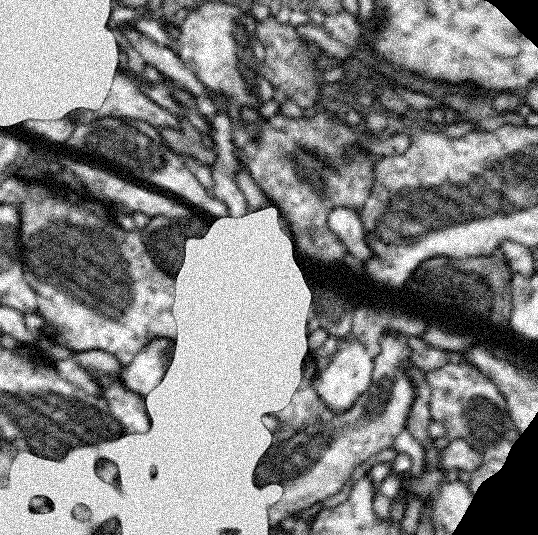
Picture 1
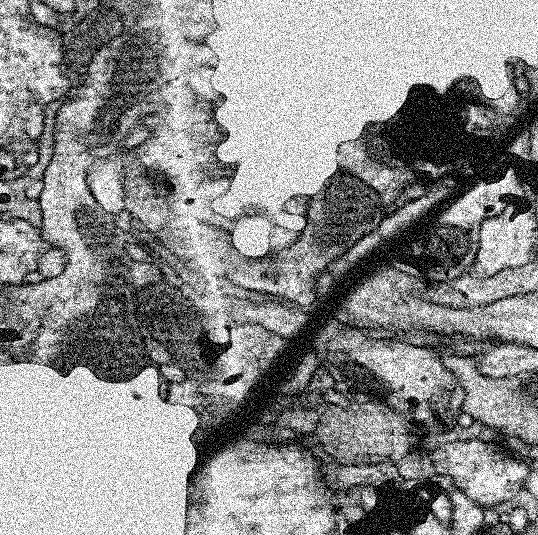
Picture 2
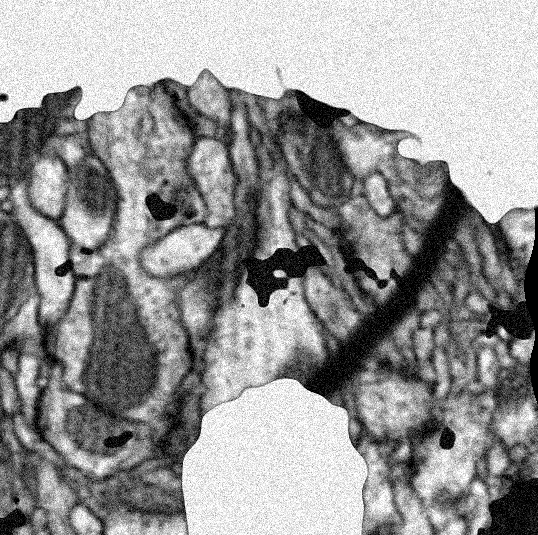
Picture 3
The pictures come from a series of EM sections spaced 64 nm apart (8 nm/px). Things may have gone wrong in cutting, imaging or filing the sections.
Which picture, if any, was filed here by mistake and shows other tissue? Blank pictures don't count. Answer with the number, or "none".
none

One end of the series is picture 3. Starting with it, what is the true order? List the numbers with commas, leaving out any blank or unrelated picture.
3, 1, 2

